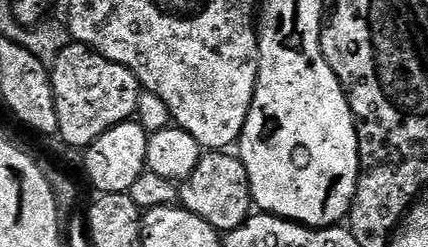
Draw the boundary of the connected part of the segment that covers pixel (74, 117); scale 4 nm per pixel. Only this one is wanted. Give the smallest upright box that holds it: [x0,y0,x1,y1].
[51,44,143,151]

